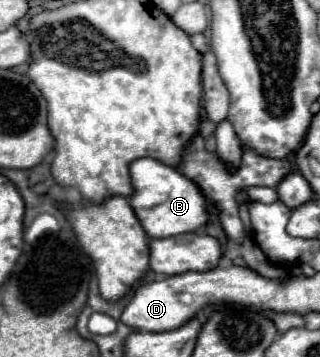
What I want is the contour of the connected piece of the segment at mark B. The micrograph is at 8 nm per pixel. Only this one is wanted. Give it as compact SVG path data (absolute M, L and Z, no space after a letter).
M140 158L130 164L134 194L132 208L150 238L170 238L186 232L198 232L208 222L206 196L196 182L186 178L180 170L166 166L154 158Z

